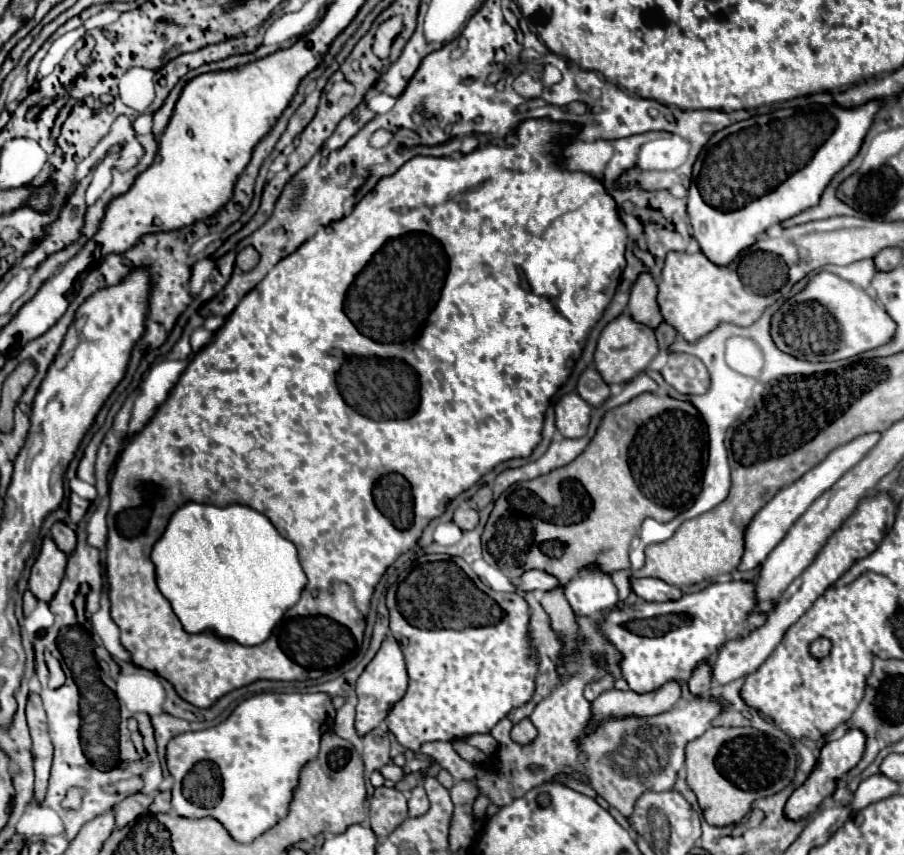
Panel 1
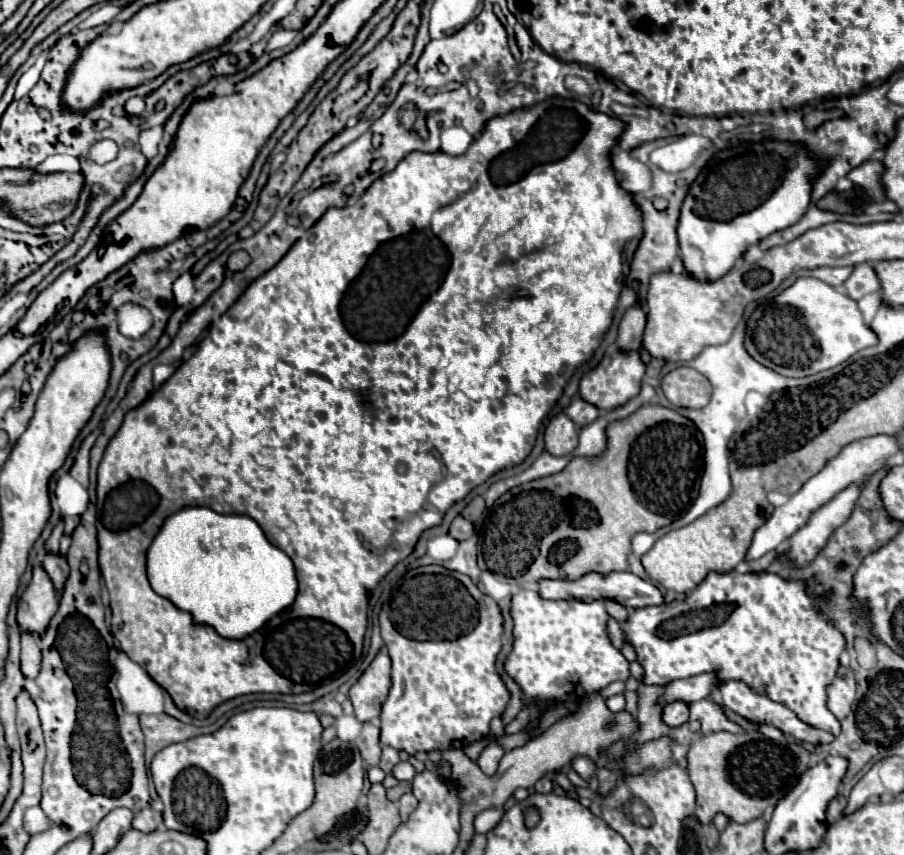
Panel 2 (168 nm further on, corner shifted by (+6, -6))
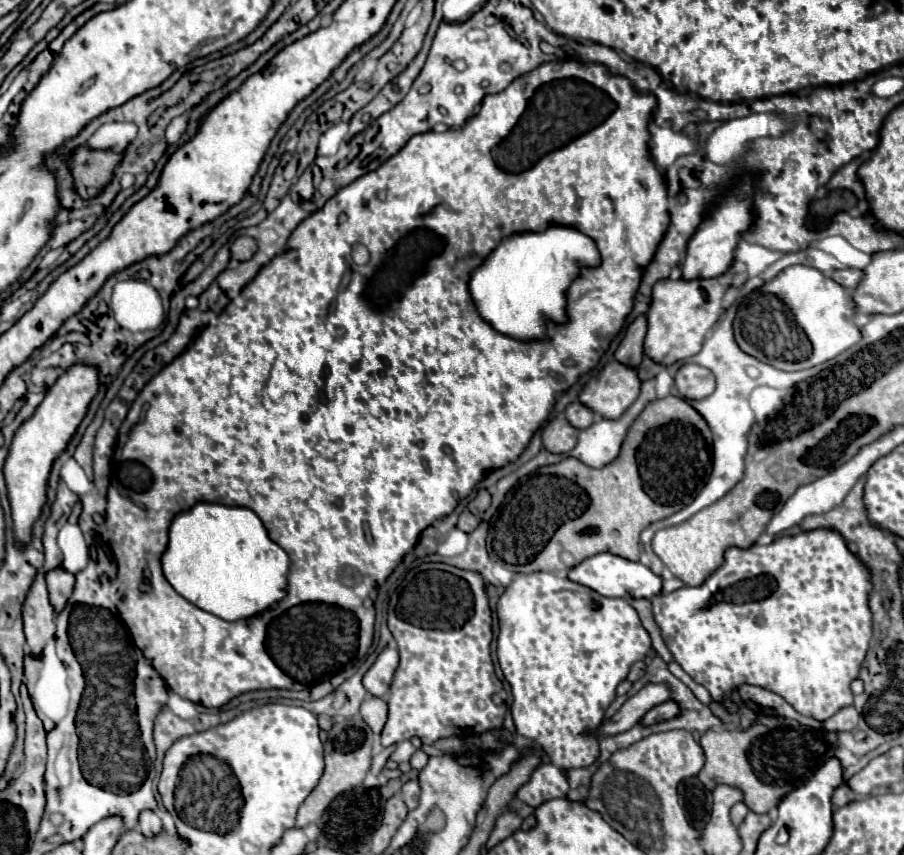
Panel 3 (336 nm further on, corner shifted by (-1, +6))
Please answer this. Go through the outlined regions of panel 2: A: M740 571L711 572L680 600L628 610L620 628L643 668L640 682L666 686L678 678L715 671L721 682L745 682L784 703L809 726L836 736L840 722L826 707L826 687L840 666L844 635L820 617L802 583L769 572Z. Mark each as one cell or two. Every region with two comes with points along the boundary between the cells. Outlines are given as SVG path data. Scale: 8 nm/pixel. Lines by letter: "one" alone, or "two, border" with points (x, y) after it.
A: one

